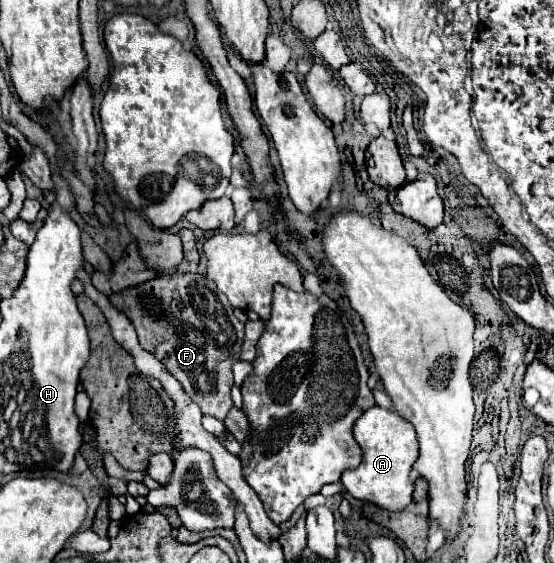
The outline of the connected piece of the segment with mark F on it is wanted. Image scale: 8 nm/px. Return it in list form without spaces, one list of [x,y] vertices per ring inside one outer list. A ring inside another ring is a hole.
[[[176,273],[172,277],[150,279],[122,293],[114,293],[110,295],[110,301],[132,321],[140,345],[146,351],[150,351],[182,383],[182,387],[186,389],[186,393],[190,393],[192,401],[198,403],[202,413],[224,419],[228,409],[232,409],[232,399],[230,399],[230,389],[234,385],[232,365],[238,361],[244,325],[236,319],[226,295],[218,293],[214,281],[196,273],[184,273],[184,275]]]

